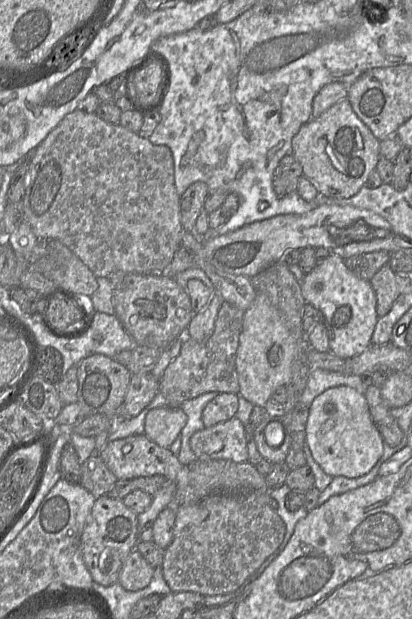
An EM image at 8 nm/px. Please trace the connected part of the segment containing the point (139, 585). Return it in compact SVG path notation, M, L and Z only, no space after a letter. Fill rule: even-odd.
M134 549L124 562L118 583L128 591L138 591L150 584L154 571L155 568Z

